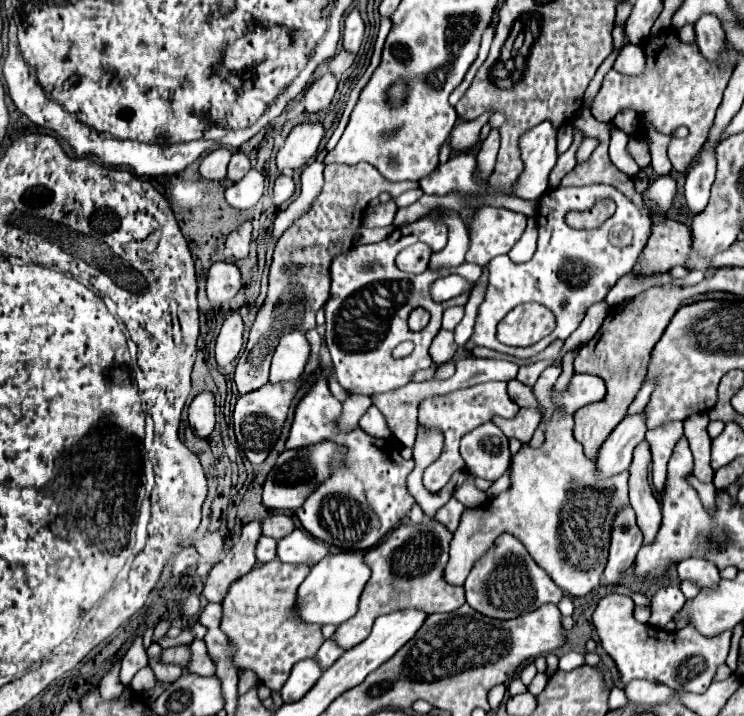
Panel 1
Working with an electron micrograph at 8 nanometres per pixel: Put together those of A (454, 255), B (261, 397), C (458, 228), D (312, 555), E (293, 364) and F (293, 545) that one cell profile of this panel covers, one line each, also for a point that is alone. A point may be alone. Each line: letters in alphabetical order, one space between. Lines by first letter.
A C
B
D F
E

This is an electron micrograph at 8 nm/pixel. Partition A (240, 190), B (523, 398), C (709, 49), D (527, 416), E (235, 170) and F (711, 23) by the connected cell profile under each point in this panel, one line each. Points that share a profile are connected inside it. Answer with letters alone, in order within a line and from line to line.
A
B
C F
D
E

